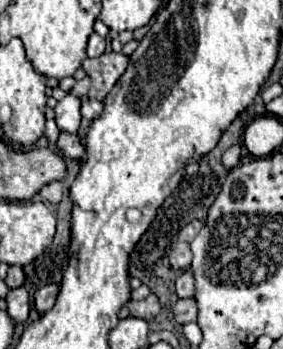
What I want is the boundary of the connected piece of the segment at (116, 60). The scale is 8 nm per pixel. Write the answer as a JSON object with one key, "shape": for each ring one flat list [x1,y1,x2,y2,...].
{"shape":[[103,53,95,59,85,59,83,69,91,77,91,89,89,97,103,101,105,95,113,89,113,85,119,81,119,77,125,73,129,65,129,59,123,53]]}

